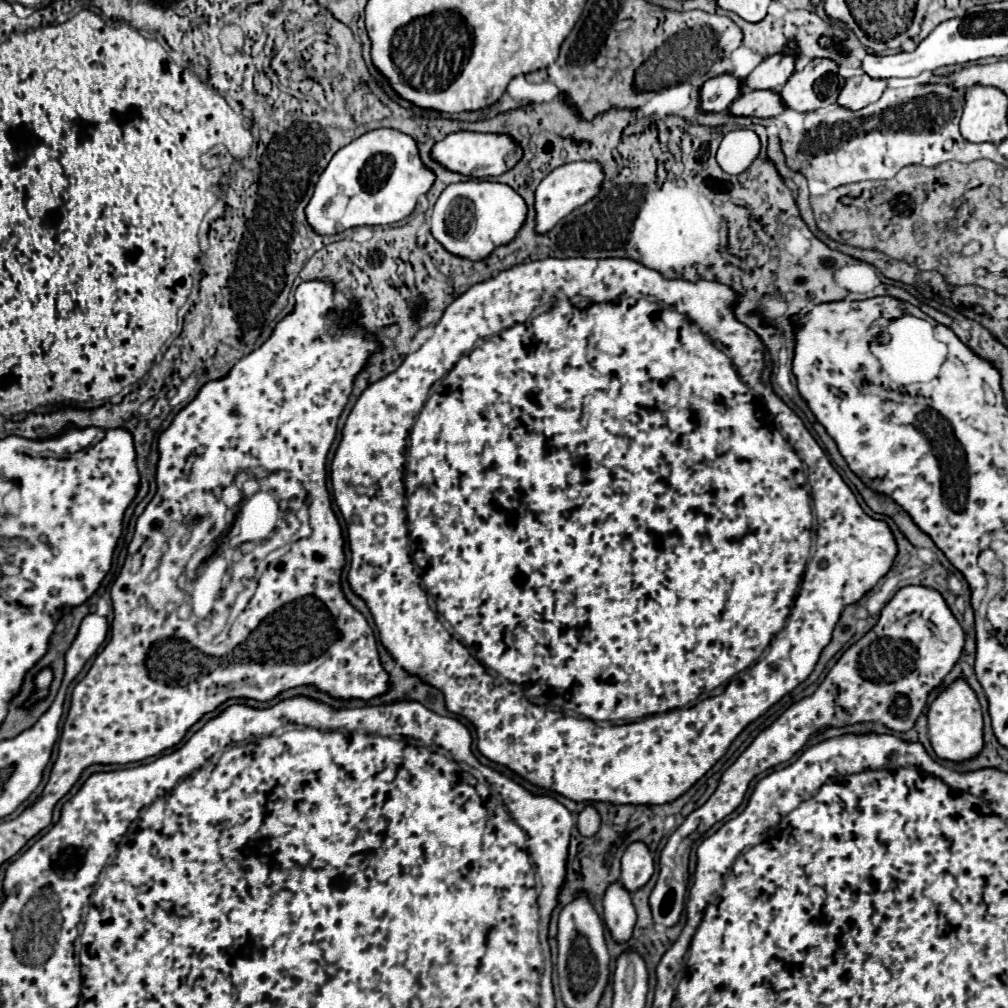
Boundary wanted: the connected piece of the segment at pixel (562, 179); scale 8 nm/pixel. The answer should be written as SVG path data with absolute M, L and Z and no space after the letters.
M570 162L564 164L556 170L552 170L536 188L536 234L548 234L558 220L562 220L566 214L570 214L572 210L580 208L582 204L586 204L588 200L592 200L592 196L596 196L596 192L600 192L600 184L602 184L602 166L598 162Z

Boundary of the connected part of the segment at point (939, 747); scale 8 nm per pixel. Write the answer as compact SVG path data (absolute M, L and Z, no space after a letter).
M954 680L936 696L936 700L928 708L928 728L930 742L938 758L960 762L974 758L982 750L982 710L974 690L968 686L966 680Z

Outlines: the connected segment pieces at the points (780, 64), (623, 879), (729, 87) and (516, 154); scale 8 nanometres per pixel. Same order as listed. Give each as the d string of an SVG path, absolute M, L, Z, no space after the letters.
M780 54L770 56L770 58L762 60L742 80L742 88L746 86L750 90L772 90L772 92L778 92L788 82L788 76L792 76L794 64L796 64L794 56L780 56Z
M642 842L630 844L622 856L620 884L630 894L634 894L636 890L640 890L648 884L652 874L654 874L654 862L652 862L652 856L650 856L646 844L642 844Z
M730 74L710 78L700 88L700 110L702 112L724 112L732 100L740 96L740 80Z
M454 132L444 140L436 142L432 148L432 160L442 164L450 172L460 172L472 178L488 178L500 176L514 168L516 160L520 160L520 146L510 136L492 136L480 132Z

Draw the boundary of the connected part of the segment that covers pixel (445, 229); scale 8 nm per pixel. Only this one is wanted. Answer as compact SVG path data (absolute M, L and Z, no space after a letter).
M460 182L450 184L436 200L430 216L432 236L452 254L484 260L496 246L510 242L526 220L526 202L506 184Z

